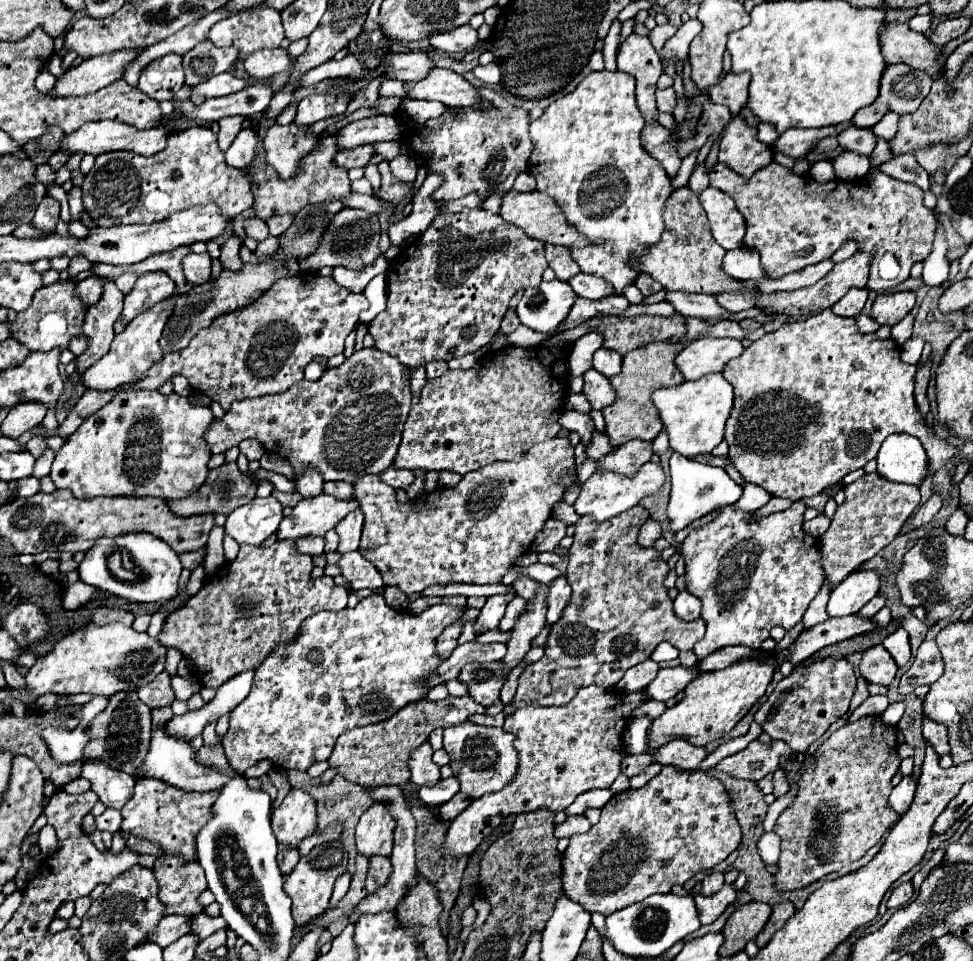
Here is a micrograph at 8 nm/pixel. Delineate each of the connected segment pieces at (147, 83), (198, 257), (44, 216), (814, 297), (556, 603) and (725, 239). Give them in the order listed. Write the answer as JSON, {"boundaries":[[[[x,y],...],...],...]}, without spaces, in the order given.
{"boundaries":[[[[168,54],[160,60],[150,62],[138,82],[138,90],[148,94],[150,98],[162,102],[162,100],[172,100],[176,92],[184,86],[184,70],[180,64],[180,56]]],[[[208,252],[204,254],[188,254],[182,262],[186,280],[193,285],[201,285],[210,279],[211,275],[211,257]]],[[[44,196],[40,206],[36,208],[36,214],[32,218],[32,226],[36,230],[42,230],[42,236],[54,234],[56,224],[60,220],[60,202],[52,196]]],[[[856,252],[852,258],[836,264],[822,280],[818,280],[814,286],[792,290],[792,292],[772,292],[772,294],[756,294],[756,308],[772,308],[776,314],[788,314],[788,316],[810,316],[816,312],[822,312],[826,308],[832,308],[850,288],[866,288],[868,282],[868,264],[870,254]]],[[[564,576],[554,578],[548,584],[548,624],[558,622],[564,606],[568,604],[568,598],[570,598],[570,584],[566,582],[566,578]]],[[[708,186],[706,190],[702,190],[698,194],[702,208],[708,214],[708,222],[712,226],[712,236],[714,240],[724,248],[724,250],[734,250],[742,246],[742,238],[744,238],[744,218],[742,214],[736,210],[734,200]]]]}

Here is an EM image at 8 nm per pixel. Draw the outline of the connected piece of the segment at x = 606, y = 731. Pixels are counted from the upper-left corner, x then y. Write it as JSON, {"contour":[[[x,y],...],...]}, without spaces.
{"contour":[[[586,686],[564,706],[516,708],[516,712],[506,716],[502,728],[516,736],[516,750],[520,752],[518,774],[500,792],[472,800],[470,806],[450,822],[442,842],[444,852],[454,858],[472,854],[508,814],[520,814],[542,806],[560,812],[586,790],[610,788],[620,774],[622,758],[628,754],[622,746],[622,732],[628,724],[630,712],[644,702],[644,690],[628,694],[618,688]]]}

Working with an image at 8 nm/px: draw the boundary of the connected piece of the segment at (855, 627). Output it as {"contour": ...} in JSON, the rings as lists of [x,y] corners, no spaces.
{"contour":[[[844,616],[844,618],[828,618],[822,624],[816,624],[810,630],[804,630],[796,642],[784,652],[784,658],[788,658],[792,664],[798,664],[806,658],[810,658],[814,652],[822,650],[824,646],[836,644],[840,640],[848,640],[852,636],[864,634],[868,630],[874,630],[870,618],[858,618],[858,616]]]}

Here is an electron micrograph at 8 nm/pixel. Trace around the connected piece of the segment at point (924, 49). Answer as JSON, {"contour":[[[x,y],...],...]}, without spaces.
{"contour":[[[886,22],[880,26],[880,50],[886,64],[906,62],[912,68],[926,70],[934,78],[942,76],[942,70],[936,66],[936,56],[940,52],[924,34],[912,32],[908,24]]]}

